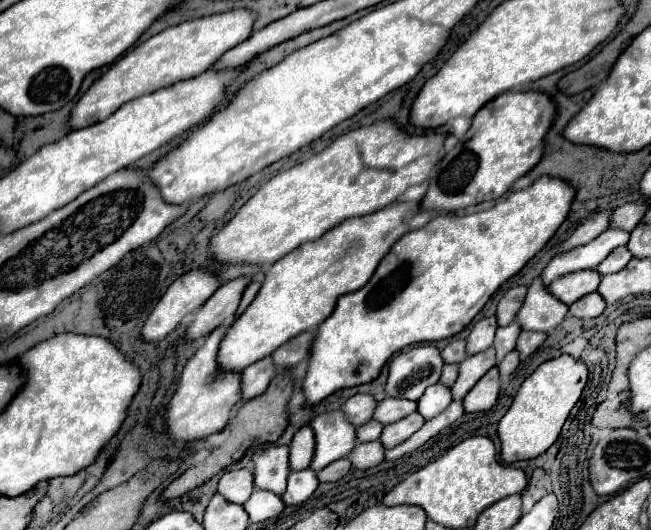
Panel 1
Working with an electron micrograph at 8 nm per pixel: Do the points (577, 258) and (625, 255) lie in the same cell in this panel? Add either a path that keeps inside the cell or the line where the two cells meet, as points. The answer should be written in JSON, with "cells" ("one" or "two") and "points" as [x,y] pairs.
{"cells":"two","points":[[596,270],[596,267],[616,247],[626,246]]}

